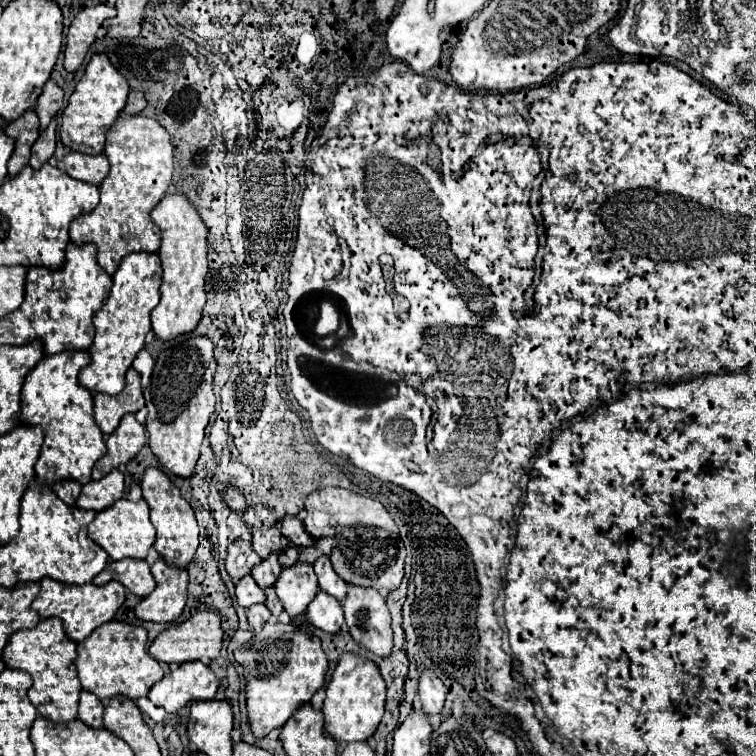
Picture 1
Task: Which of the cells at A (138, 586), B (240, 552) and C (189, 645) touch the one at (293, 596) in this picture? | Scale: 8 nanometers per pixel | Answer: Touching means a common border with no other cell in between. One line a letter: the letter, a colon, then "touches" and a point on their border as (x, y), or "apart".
A: apart
B: apart
C: apart

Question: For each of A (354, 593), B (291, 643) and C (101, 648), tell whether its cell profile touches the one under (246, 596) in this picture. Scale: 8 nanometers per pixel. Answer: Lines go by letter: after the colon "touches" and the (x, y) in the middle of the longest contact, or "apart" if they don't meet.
A: apart
B: apart
C: apart

